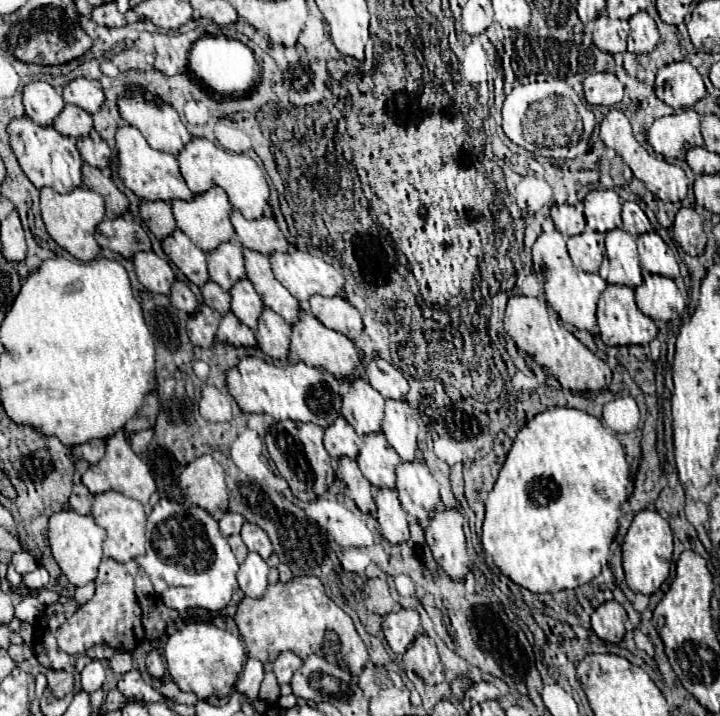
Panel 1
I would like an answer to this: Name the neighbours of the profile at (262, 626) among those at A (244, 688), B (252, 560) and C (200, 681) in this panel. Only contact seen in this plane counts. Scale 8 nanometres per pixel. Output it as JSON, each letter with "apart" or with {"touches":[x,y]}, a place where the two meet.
{"A":{"touches":[258,659]},"B":{"touches":[257,597]},"C":{"touches":[245,647]}}

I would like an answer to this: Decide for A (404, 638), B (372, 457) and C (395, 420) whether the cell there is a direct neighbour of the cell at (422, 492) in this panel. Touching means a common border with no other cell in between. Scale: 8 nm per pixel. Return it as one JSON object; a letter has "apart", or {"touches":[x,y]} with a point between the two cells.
{"A":"apart","B":{"touches":[395,475]},"C":{"touches":[409,462]}}

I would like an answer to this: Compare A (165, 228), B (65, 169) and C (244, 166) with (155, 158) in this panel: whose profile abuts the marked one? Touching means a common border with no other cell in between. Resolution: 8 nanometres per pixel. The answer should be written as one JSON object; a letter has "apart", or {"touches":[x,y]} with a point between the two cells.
{"A":{"touches":[156,200]},"B":"apart","C":{"touches":[183,177]}}

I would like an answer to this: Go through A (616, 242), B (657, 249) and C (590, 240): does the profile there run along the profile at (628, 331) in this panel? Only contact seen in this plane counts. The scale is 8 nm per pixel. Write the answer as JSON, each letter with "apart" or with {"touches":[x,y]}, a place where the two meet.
{"A":{"touches":[622,285]},"B":"apart","C":"apart"}

